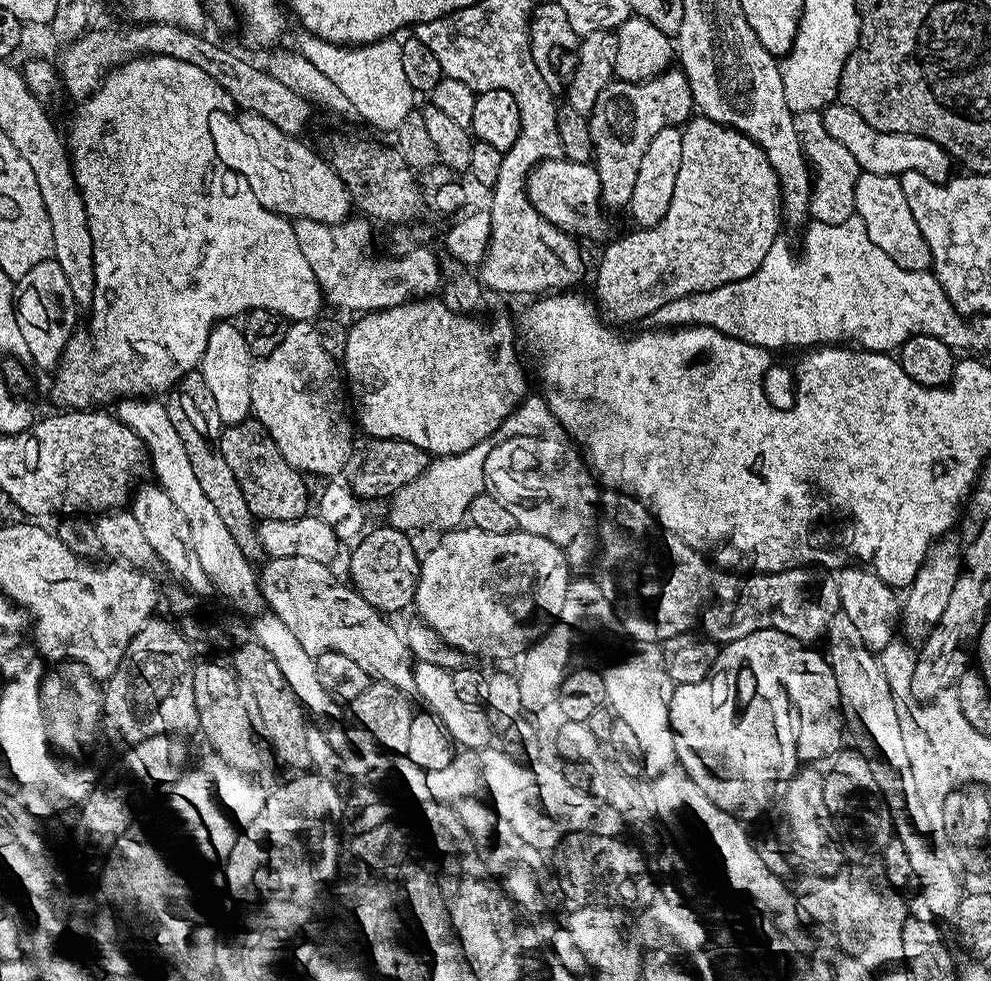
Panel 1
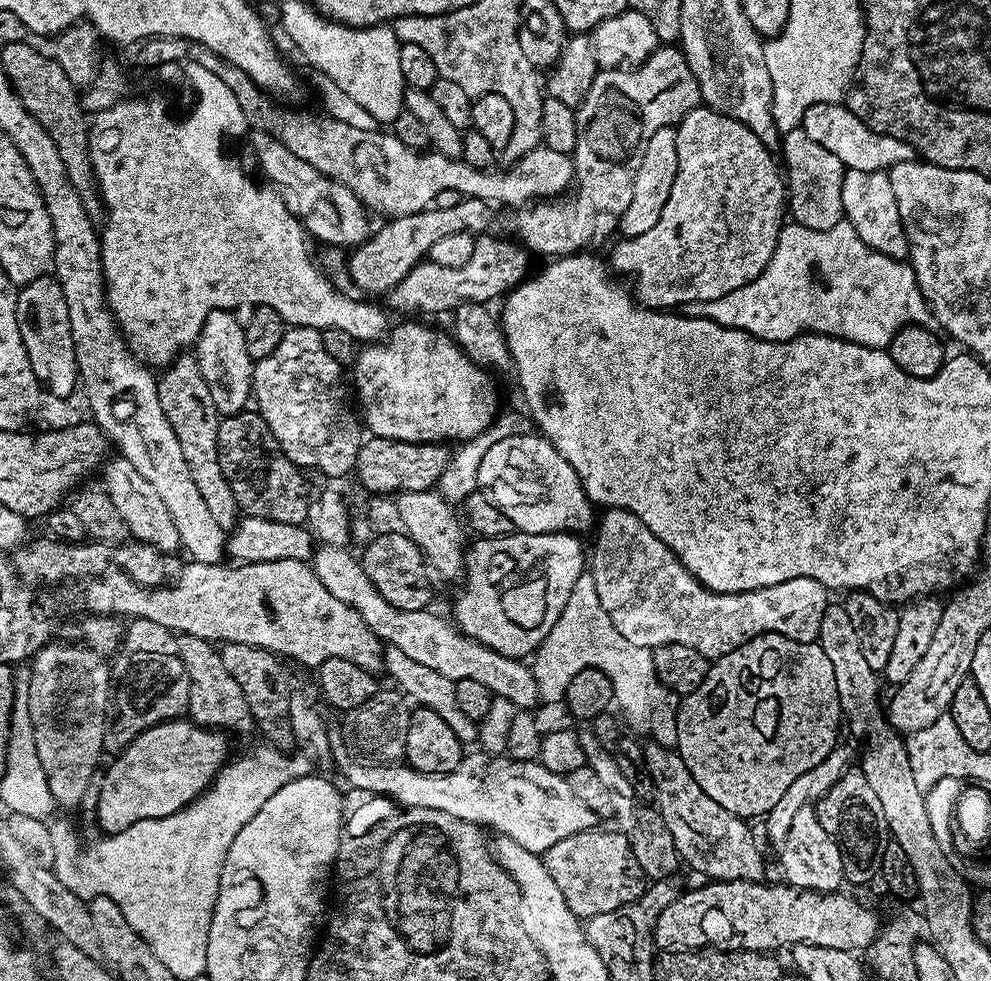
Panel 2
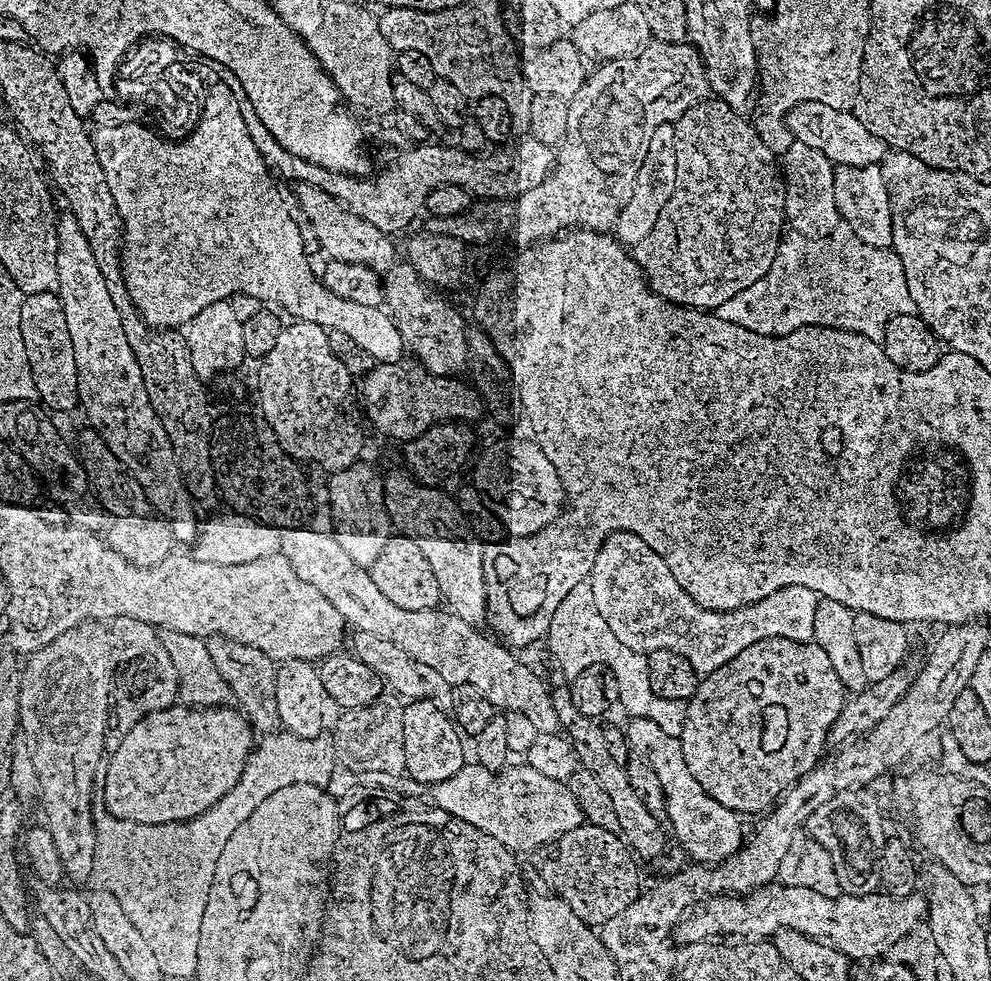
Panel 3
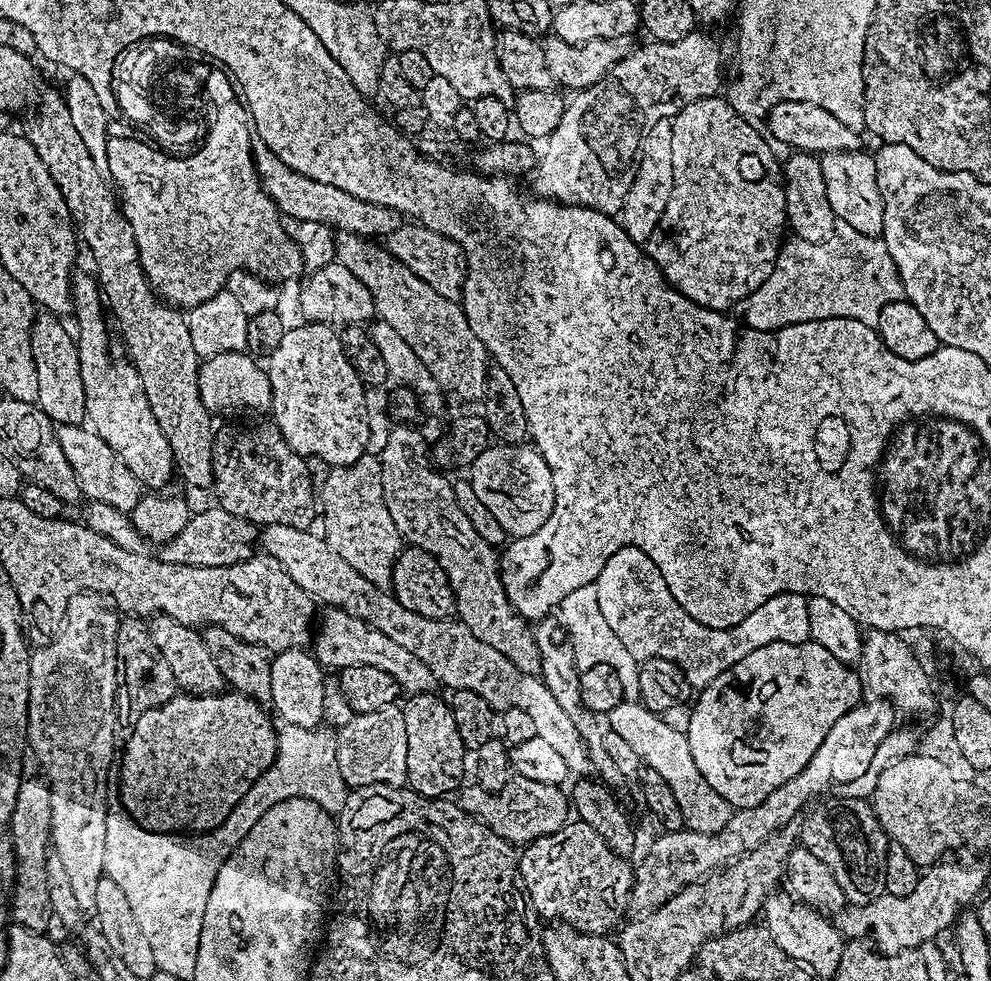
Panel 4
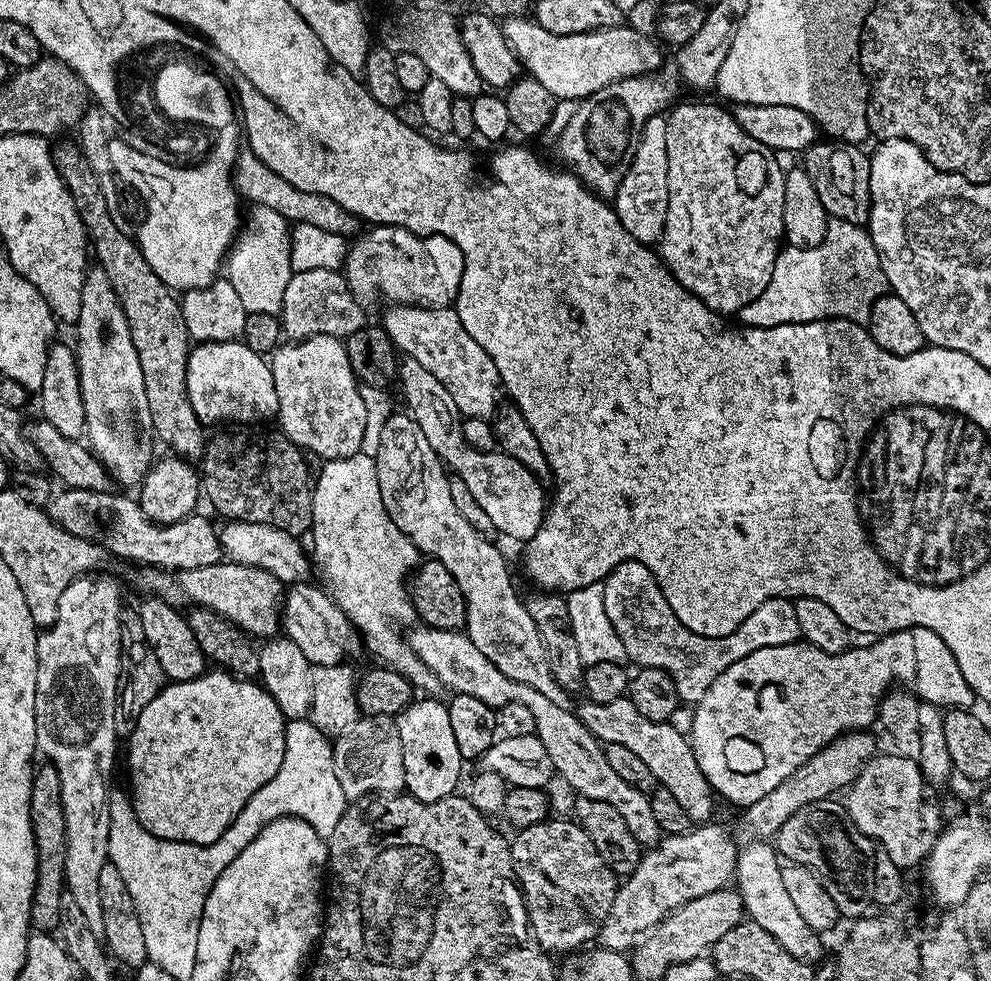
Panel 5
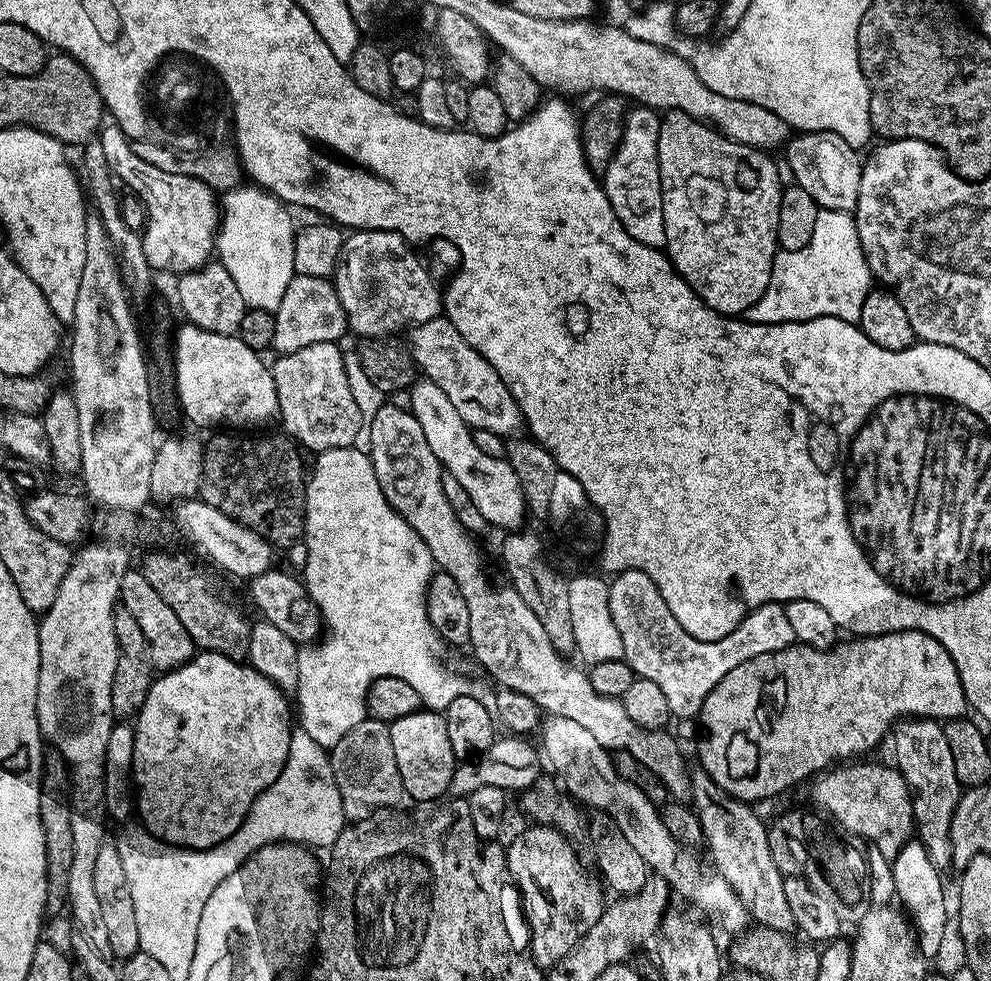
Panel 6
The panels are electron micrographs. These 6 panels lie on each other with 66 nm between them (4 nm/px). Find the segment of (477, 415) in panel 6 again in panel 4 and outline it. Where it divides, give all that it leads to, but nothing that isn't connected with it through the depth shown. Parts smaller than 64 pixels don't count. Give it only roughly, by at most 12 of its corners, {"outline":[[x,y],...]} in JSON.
{"outline":[[336,232],[335,263],[434,382],[483,401],[490,357],[463,307],[375,239]]}

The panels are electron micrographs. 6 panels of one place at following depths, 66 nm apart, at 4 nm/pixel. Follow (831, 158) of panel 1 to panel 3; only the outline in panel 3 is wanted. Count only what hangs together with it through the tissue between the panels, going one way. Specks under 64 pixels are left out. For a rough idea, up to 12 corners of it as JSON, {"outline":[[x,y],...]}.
{"outline":[[792,140],[782,154],[784,219],[820,241],[841,221],[835,167]]}

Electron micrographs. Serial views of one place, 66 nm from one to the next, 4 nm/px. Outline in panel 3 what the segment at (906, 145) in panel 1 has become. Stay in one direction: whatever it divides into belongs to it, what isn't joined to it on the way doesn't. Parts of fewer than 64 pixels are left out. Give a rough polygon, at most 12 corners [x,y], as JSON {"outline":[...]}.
{"outline":[[788,112],[788,134],[833,165],[879,165],[890,149],[851,112]]}

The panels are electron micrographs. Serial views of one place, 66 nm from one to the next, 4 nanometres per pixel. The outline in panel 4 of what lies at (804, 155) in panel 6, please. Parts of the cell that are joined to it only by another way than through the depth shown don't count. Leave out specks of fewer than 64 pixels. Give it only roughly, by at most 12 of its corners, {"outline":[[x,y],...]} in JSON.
{"outline":[[862,150],[819,161],[837,221],[878,238],[876,161]]}

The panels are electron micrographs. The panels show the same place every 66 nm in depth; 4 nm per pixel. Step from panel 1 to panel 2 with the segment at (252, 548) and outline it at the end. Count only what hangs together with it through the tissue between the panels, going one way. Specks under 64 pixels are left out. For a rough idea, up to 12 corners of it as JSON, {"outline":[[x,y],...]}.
{"outline":[[195,355],[159,373],[162,414],[214,522],[241,510],[219,466],[218,413]]}

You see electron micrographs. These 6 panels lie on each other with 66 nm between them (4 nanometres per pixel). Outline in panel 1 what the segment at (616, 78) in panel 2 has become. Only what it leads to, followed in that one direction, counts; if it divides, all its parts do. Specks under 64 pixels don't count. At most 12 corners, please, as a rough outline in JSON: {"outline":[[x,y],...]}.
{"outline":[[679,67],[613,79],[587,117],[605,205],[623,209],[650,138],[693,115]]}

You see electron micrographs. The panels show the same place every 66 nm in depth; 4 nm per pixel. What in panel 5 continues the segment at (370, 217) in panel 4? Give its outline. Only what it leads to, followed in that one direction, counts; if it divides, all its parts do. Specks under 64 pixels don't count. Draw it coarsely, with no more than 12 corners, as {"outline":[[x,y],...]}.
{"outline":[[254,155],[237,163],[236,190],[293,225],[345,238],[361,221],[338,202],[290,186]]}

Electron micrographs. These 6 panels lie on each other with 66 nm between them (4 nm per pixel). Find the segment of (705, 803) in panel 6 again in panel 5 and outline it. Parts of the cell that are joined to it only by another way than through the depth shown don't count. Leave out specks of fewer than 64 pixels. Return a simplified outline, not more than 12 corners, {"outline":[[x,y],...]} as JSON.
{"outline":[[751,841],[734,880],[747,917],[817,963],[821,935],[795,909],[776,850]]}

